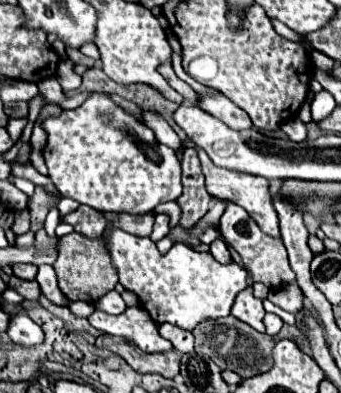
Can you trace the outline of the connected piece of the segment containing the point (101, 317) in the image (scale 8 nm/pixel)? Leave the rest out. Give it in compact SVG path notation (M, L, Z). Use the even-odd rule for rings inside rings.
M140 306L126 308L118 316L110 316L106 312L94 310L94 314L88 318L88 322L98 328L104 334L120 336L130 342L134 342L142 352L168 352L174 350L172 342L164 340L158 334L158 326L154 320L148 316L148 310Z

